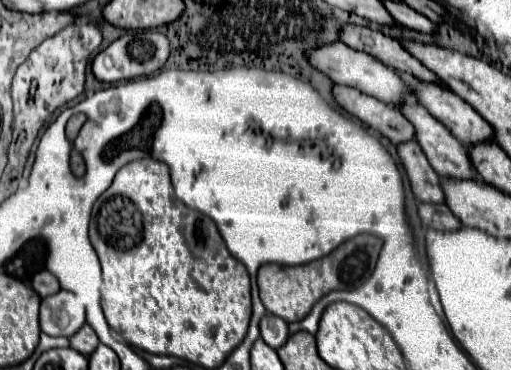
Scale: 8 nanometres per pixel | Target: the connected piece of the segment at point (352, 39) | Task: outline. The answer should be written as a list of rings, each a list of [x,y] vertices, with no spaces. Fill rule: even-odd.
[[[346,25],[342,27],[342,43],[366,51],[374,57],[378,57],[382,63],[390,65],[404,77],[414,77],[424,83],[434,83],[446,89],[446,85],[438,79],[436,73],[426,69],[416,57],[412,57],[396,39],[390,39],[382,35],[380,31],[372,31],[368,27],[356,27],[356,25]]]

